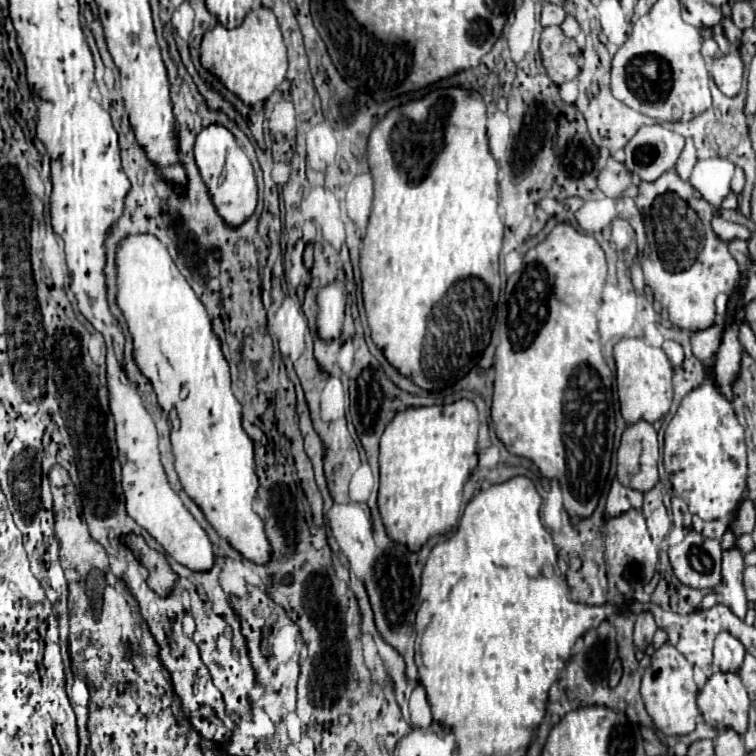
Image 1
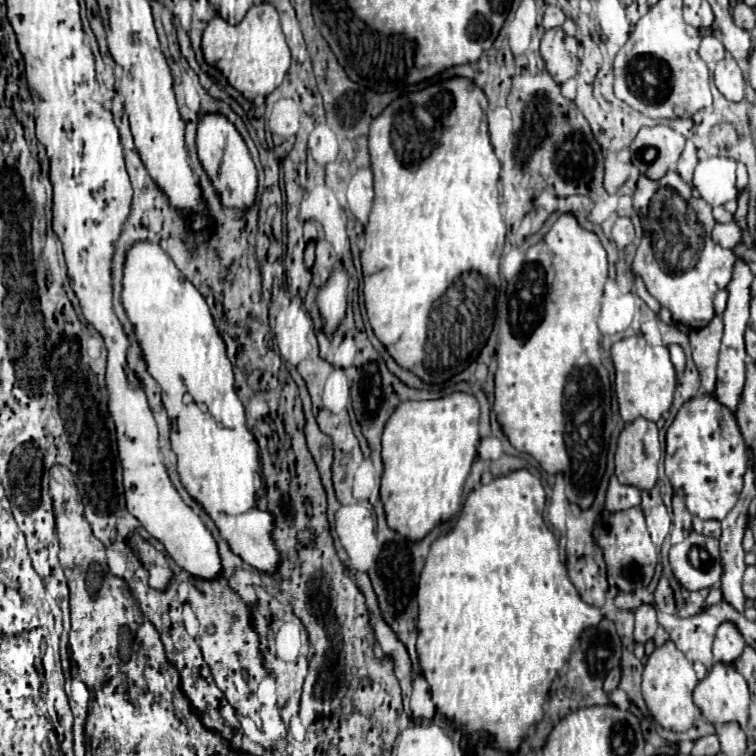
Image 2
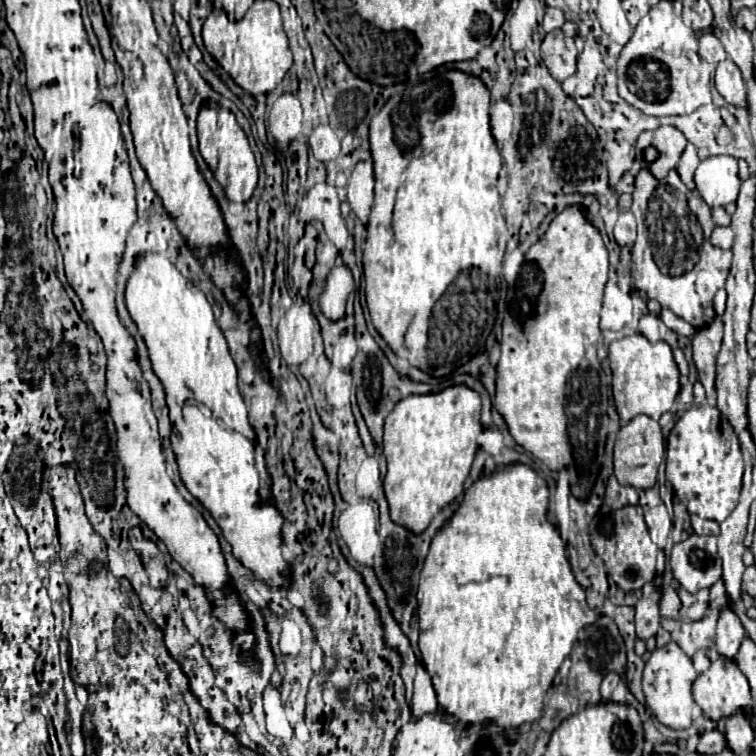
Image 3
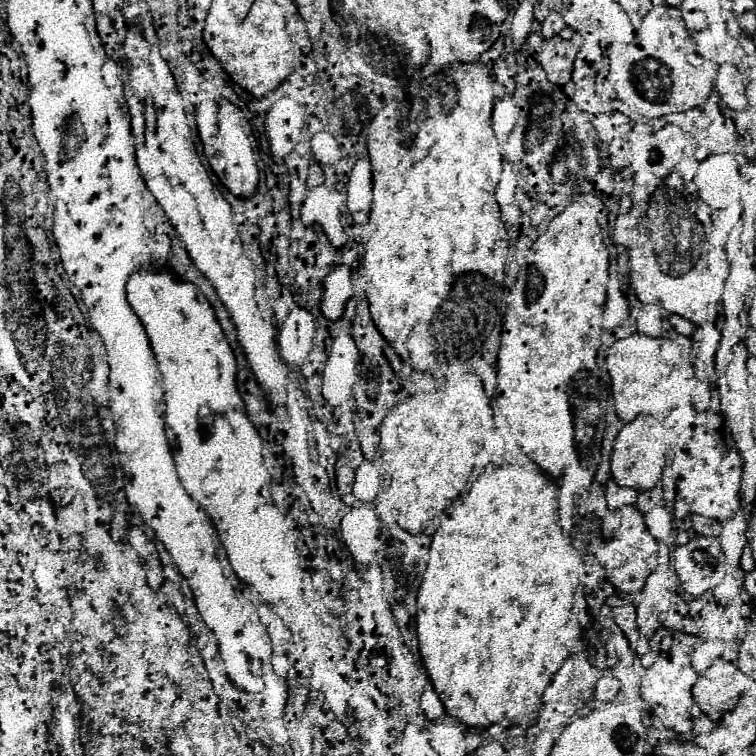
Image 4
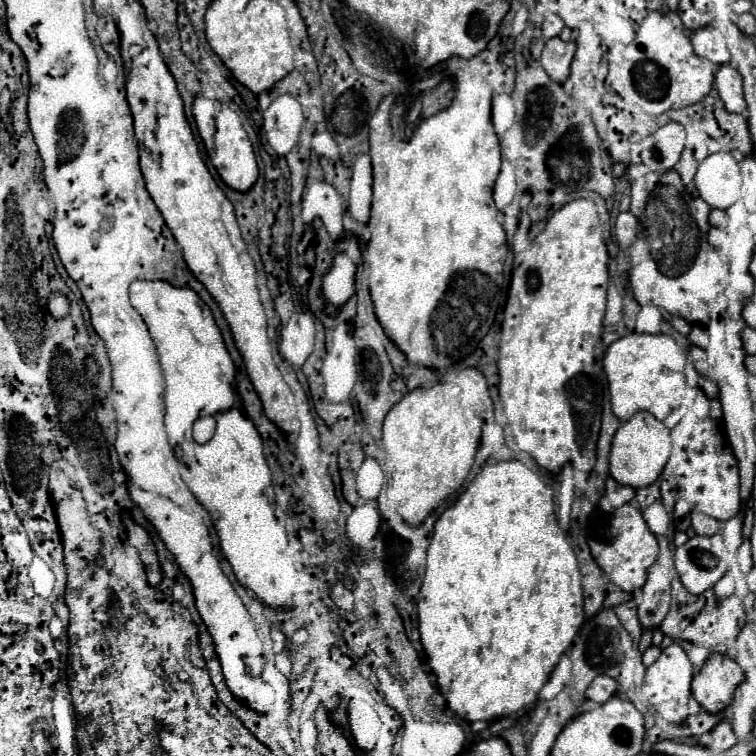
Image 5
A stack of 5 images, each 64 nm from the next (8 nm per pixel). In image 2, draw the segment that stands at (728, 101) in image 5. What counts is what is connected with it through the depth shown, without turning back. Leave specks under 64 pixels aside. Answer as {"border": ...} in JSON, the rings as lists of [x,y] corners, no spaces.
{"border":[[[732,56],[720,60],[714,68],[714,82],[720,94],[730,102],[744,100],[744,78],[738,62]]]}

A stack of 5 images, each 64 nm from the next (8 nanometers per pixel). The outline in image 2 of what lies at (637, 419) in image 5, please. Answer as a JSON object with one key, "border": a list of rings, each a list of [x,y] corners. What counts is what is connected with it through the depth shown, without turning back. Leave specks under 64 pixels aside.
{"border":[[[636,418],[634,422],[626,424],[618,438],[616,448],[616,476],[620,484],[630,484],[640,490],[650,490],[658,478],[658,460],[662,456],[660,440],[658,440],[658,426],[646,418]]]}

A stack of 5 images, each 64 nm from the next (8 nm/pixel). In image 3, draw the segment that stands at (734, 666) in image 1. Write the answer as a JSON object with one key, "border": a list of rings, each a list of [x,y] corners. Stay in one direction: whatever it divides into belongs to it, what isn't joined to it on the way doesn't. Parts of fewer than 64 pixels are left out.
{"border":[[[724,608],[718,616],[718,624],[716,624],[716,636],[714,636],[714,648],[716,652],[724,658],[724,660],[732,660],[738,652],[738,646],[742,644],[742,640],[746,638],[746,632],[738,620],[738,616]]]}

